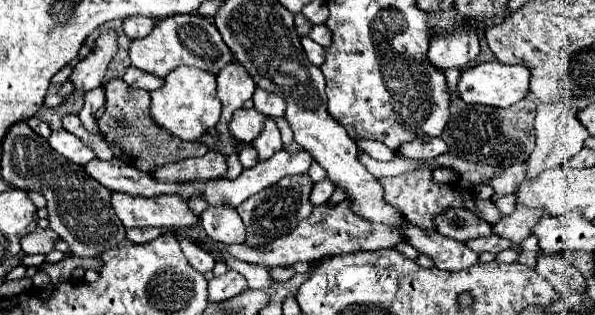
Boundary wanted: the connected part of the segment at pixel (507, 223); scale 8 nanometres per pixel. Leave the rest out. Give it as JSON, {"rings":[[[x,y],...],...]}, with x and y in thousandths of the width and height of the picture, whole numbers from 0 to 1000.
{"rings":[[[866,657],[866,670],[855,689],[845,689],[839,708],[832,708],[829,746],[839,746],[862,771],[862,790],[872,790],[876,765],[892,746],[892,721],[909,695],[909,683],[899,683],[899,670],[886,670],[886,657]]]}

